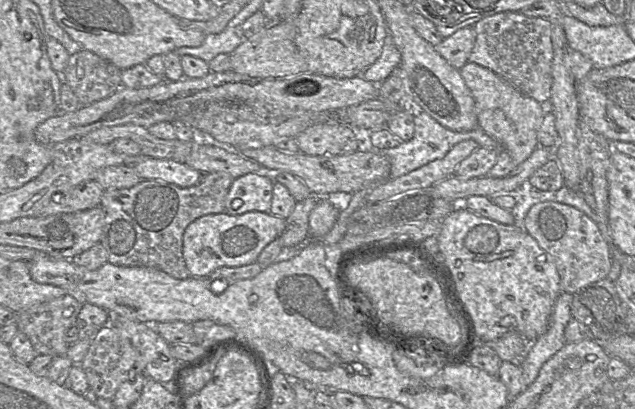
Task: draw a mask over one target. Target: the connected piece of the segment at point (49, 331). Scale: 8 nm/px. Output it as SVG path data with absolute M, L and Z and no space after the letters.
M66 294L16 313L18 330L29 338L37 355L51 355L54 357L48 377L59 385L65 385L70 369L74 364L66 355L69 348L66 333L75 324L82 306L81 298Z

